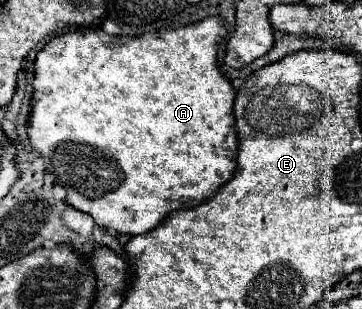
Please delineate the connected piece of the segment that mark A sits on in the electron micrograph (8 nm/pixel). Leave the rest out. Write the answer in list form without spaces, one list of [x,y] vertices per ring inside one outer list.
[[[204,18],[194,24],[176,28],[176,30],[164,30],[162,36],[158,32],[146,32],[142,36],[136,36],[132,40],[126,40],[118,44],[118,36],[110,36],[102,32],[100,28],[88,30],[88,32],[68,32],[62,36],[52,38],[36,56],[36,76],[34,76],[34,104],[28,124],[28,138],[34,150],[40,152],[40,156],[46,162],[46,172],[54,174],[56,184],[64,186],[68,190],[66,202],[80,212],[86,212],[94,218],[94,222],[106,230],[114,230],[120,234],[144,234],[148,230],[154,230],[160,226],[168,214],[174,210],[194,208],[210,200],[236,172],[236,154],[238,154],[238,138],[236,138],[236,120],[234,120],[234,98],[236,88],[230,84],[230,80],[218,70],[216,54],[218,44],[224,38],[226,30],[220,24],[220,18]]]

